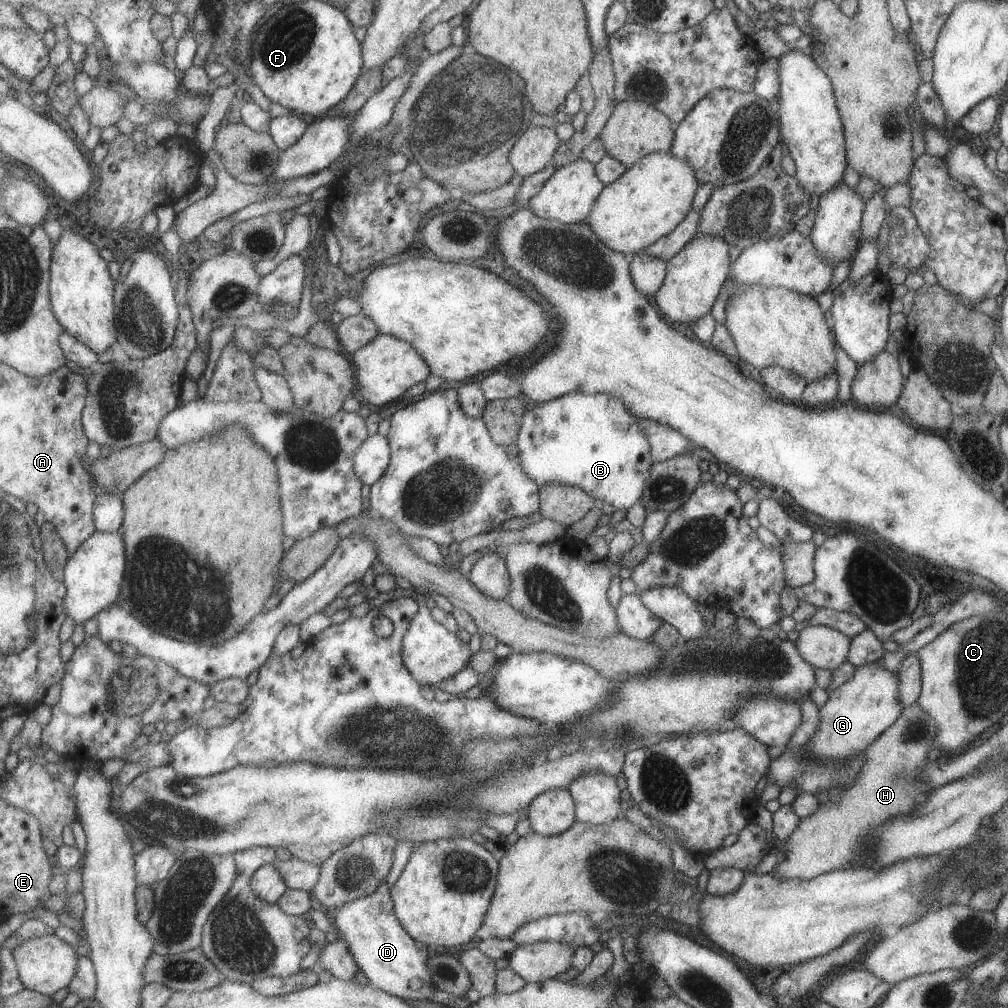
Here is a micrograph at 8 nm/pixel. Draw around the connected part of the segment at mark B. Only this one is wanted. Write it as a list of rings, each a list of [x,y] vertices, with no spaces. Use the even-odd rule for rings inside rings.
[[[578,391],[547,403],[539,403],[528,412],[518,444],[522,449],[527,471],[541,487],[550,483],[582,487],[593,497],[608,502],[617,510],[628,510],[642,499],[647,480],[650,478],[651,467],[655,463],[651,459],[651,445],[639,427],[639,420],[627,411],[617,397]]]

